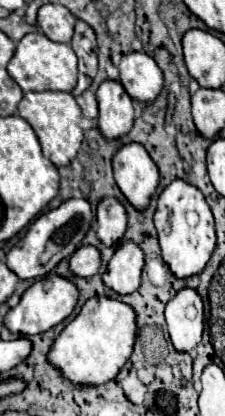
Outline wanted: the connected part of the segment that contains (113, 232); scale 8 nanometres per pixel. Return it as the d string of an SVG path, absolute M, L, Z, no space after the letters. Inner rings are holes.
M114 197L102 199L96 209L96 223L96 237L100 239L100 243L104 243L106 247L118 245L126 231L126 211L120 201Z

